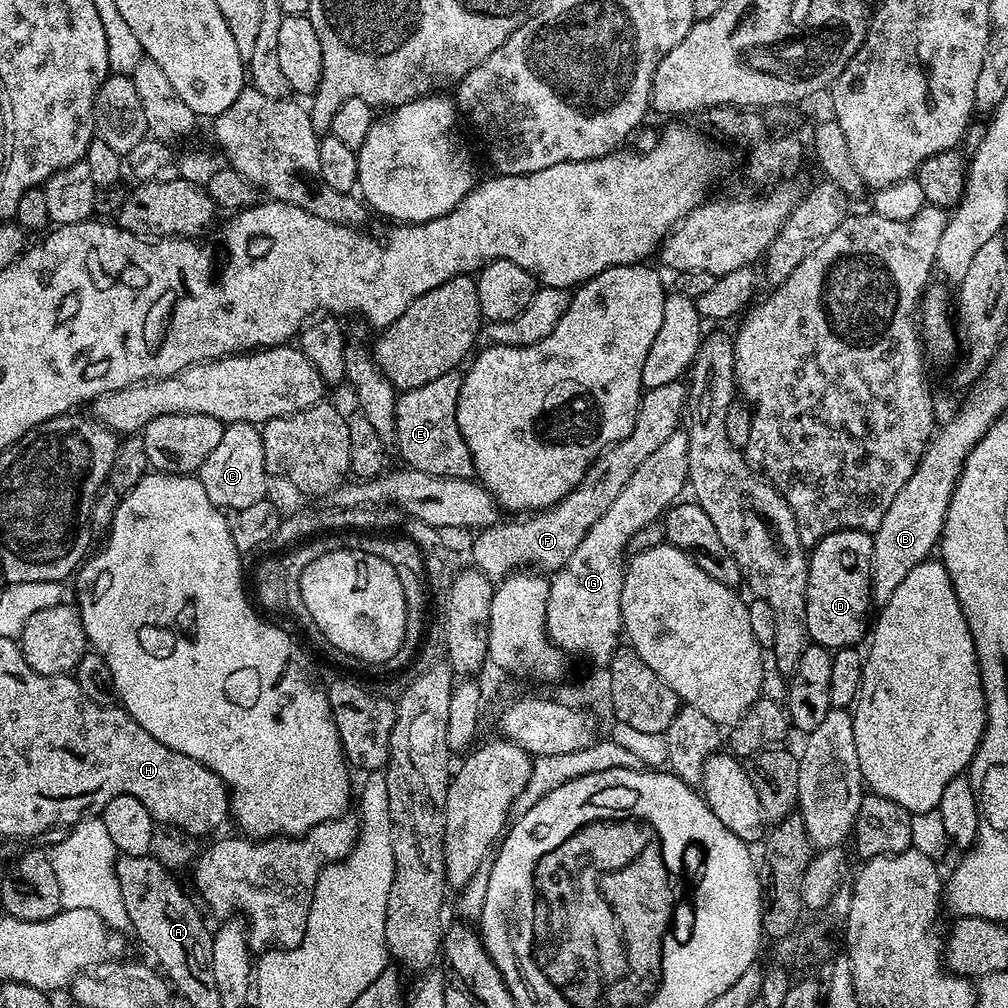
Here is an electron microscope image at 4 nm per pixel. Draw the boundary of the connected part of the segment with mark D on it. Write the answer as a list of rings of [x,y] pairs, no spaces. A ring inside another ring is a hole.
[[[835,532],[829,536],[823,536],[811,549],[808,558],[808,581],[806,582],[806,626],[808,627],[808,639],[811,643],[821,644],[824,648],[835,650],[838,648],[851,648],[859,645],[860,639],[865,639],[870,628],[870,616],[868,620],[868,608],[873,607],[872,602],[872,536],[867,532]]]

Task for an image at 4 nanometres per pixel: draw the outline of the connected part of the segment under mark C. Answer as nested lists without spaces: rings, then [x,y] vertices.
[[[254,424],[227,425],[222,434],[222,442],[218,442],[218,446],[214,446],[214,451],[210,453],[210,458],[206,458],[206,462],[200,468],[198,479],[202,482],[210,502],[214,502],[217,508],[221,510],[245,508],[246,506],[251,506],[254,502],[265,499],[269,495],[268,483],[270,483],[270,477],[266,470],[260,433],[261,429]]]

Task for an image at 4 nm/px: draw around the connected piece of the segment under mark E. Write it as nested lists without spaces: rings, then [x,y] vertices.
[[[459,371],[442,374],[426,386],[401,391],[396,398],[396,439],[394,447],[400,451],[403,463],[409,468],[431,476],[445,476],[459,480],[473,479],[472,455],[458,430],[456,407],[464,381]]]

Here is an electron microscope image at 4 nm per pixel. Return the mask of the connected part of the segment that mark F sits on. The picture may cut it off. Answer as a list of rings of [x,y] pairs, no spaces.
[[[683,383],[647,389],[640,398],[634,430],[630,430],[630,434],[616,444],[608,445],[592,461],[588,473],[573,492],[563,496],[552,507],[537,511],[527,518],[512,518],[509,524],[497,522],[491,528],[479,529],[472,537],[471,563],[489,578],[511,576],[529,566],[548,574],[563,568],[570,554],[578,550],[578,542],[586,538],[590,526],[594,526],[594,522],[598,522],[598,518],[610,510],[614,498],[622,494],[622,486],[630,482],[634,470],[638,470],[638,466],[642,466],[642,462],[646,462],[646,458],[650,458],[650,454],[654,454],[654,450],[658,450],[658,446],[662,446],[662,442],[666,442],[666,438],[670,438],[670,434],[681,427],[685,408],[686,388]]]

